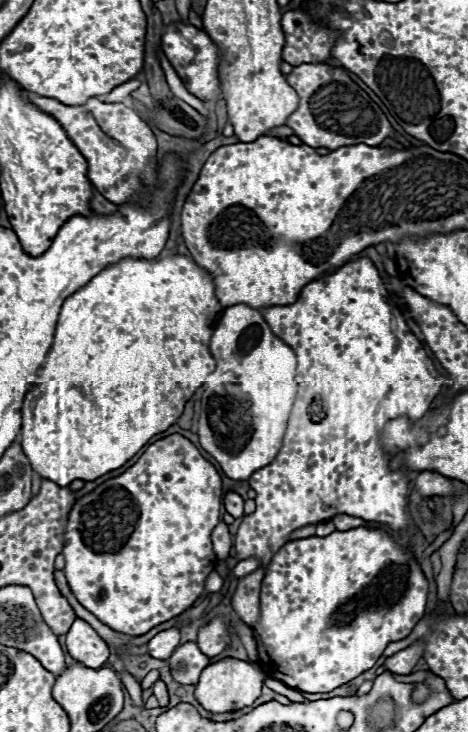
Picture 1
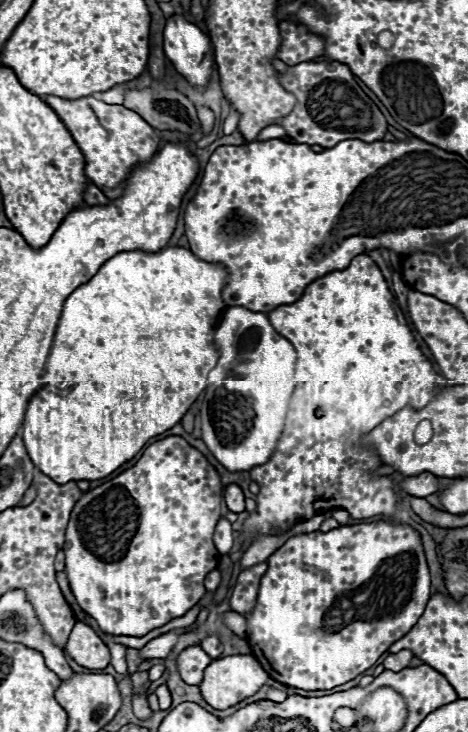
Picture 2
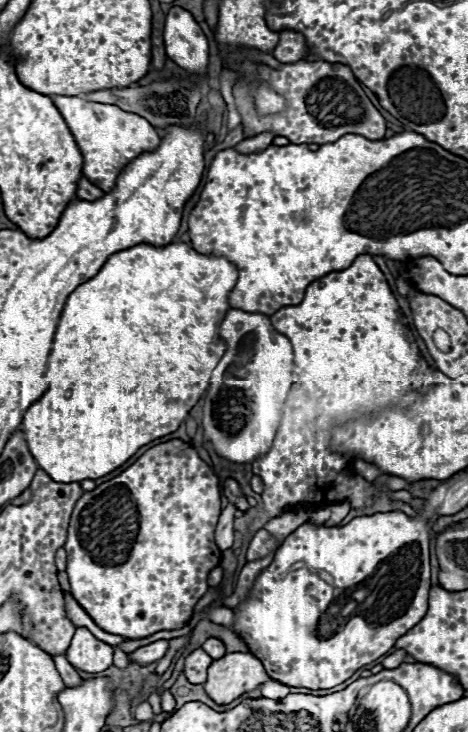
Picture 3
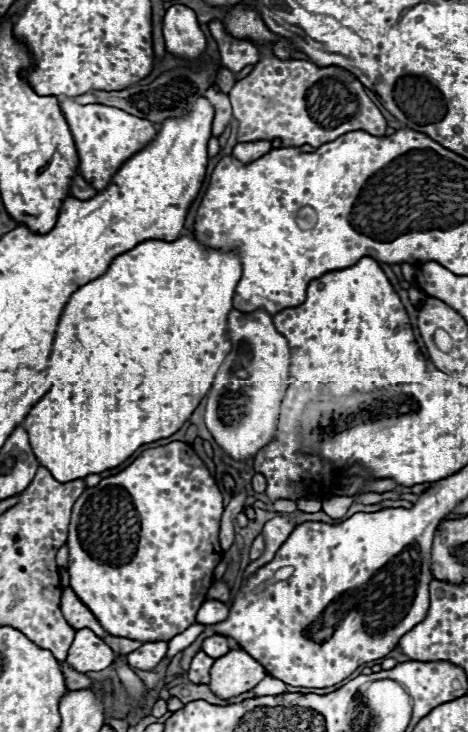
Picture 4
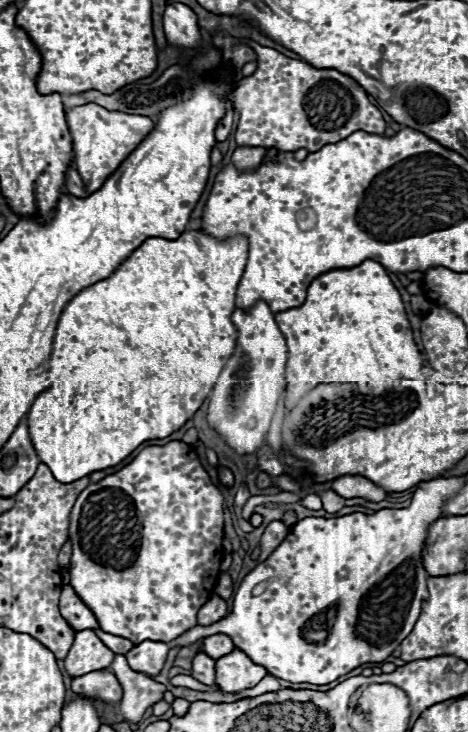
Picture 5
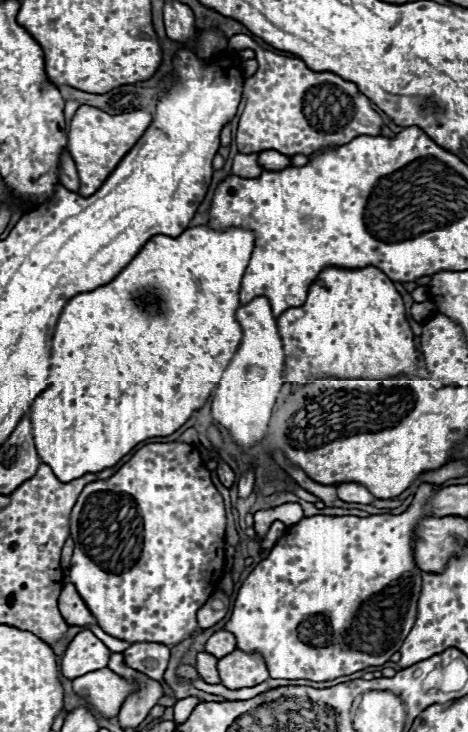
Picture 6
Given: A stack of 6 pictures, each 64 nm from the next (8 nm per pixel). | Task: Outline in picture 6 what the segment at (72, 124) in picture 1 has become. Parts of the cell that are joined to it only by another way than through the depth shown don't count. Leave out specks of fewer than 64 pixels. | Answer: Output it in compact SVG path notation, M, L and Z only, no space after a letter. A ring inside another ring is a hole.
M80 106L70 122L68 132L68 152L76 162L78 178L80 178L80 196L92 196L98 186L110 176L110 172L118 166L118 162L128 154L128 148L136 144L136 140L144 134L144 128L148 128L152 122L152 114L144 110L128 112L110 116L98 108L92 106Z

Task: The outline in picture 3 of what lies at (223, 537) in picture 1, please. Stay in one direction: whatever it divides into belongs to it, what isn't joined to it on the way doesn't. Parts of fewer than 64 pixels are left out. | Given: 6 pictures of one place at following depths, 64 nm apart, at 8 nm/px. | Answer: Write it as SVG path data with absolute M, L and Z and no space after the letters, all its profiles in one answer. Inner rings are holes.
M229 503L219 517L214 540L220 550L228 550L234 543L234 512L236 512L236 506Z

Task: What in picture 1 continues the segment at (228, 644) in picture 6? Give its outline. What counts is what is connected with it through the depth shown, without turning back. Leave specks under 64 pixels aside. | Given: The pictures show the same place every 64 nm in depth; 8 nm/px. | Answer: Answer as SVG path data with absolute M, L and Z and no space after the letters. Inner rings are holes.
M212 620L208 622L200 634L198 634L198 646L200 650L208 656L208 658L214 658L218 656L222 650L224 650L224 642L228 644L228 632L226 632L226 626L222 620Z

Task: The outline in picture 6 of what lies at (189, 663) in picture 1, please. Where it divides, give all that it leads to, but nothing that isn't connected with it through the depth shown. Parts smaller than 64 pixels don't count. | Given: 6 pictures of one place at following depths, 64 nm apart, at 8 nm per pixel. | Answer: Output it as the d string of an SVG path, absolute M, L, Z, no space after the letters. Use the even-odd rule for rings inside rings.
M200 652L198 654L196 668L198 668L198 674L202 676L204 682L208 682L208 684L220 684L220 676L218 676L216 664L218 664L218 658L214 658L212 654L208 654L208 652Z

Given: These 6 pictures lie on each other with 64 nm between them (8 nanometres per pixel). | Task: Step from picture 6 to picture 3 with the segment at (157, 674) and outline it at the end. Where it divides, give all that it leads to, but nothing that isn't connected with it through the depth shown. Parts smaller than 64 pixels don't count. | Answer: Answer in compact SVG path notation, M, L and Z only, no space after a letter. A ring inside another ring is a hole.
M158 640L158 642L152 642L148 646L142 646L142 648L134 650L130 654L130 660L140 664L140 666L148 666L148 664L160 660L166 654L166 650L168 650L168 640Z

